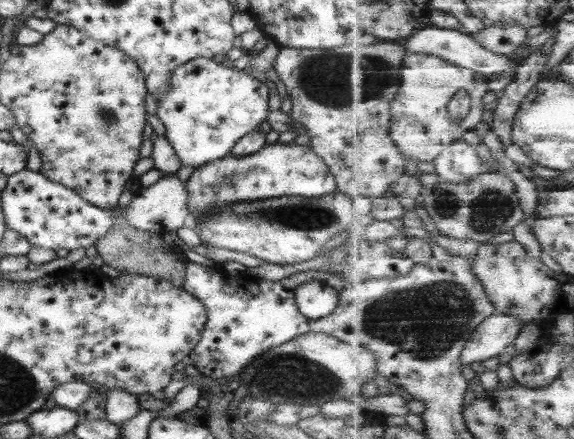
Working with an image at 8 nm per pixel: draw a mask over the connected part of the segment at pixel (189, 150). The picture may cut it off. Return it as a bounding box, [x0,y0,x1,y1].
[156,58,269,169]

